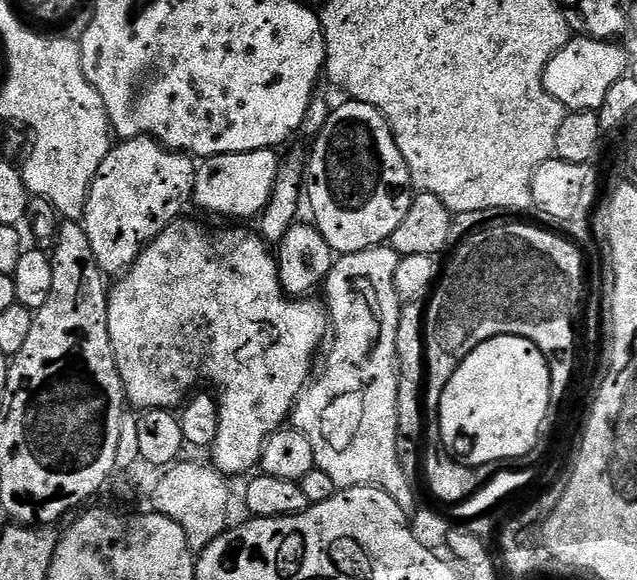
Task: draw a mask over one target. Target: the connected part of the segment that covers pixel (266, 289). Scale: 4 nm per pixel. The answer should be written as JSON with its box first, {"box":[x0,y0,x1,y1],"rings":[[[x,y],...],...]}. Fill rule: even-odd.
{"box":[108,220,330,476],"rings":[[[177,220],[170,223],[150,245],[144,248],[135,264],[125,274],[121,274],[115,279],[116,287],[114,285],[111,287],[108,296],[110,344],[114,352],[118,376],[124,385],[124,397],[127,405],[129,407],[137,406],[137,408],[132,407],[137,411],[175,411],[197,389],[195,386],[200,381],[213,382],[220,389],[220,394],[218,393],[220,423],[218,424],[216,440],[210,447],[211,461],[216,469],[225,476],[244,473],[247,475],[257,469],[266,440],[275,430],[281,429],[289,421],[292,407],[296,404],[296,398],[313,377],[312,357],[315,356],[316,348],[323,340],[325,343],[326,335],[330,330],[330,319],[325,307],[319,301],[317,301],[318,303],[308,302],[312,300],[307,297],[293,298],[285,294],[280,286],[280,278],[276,274],[276,260],[273,251],[269,249],[259,233],[252,231],[251,234],[248,230],[211,230],[210,227],[203,226],[200,222],[184,221]]]}

